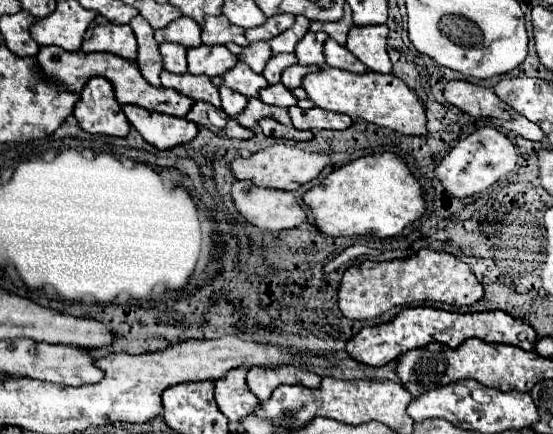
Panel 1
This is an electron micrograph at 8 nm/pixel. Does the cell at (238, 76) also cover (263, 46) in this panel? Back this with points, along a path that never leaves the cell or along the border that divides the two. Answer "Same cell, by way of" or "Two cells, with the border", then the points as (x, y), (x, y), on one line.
Two cells, with the border (238, 61), (243, 61), (243, 63), (246, 63), (255, 73), (263, 74)

